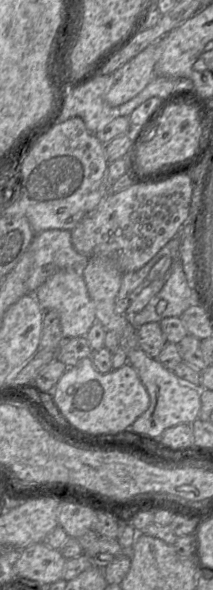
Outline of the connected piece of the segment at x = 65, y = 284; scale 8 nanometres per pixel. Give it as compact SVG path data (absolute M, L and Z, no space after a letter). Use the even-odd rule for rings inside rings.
M59 271L50 276L35 292L34 297L44 311L55 310L60 315L64 339L85 337L96 323L95 306L83 275L76 271Z

